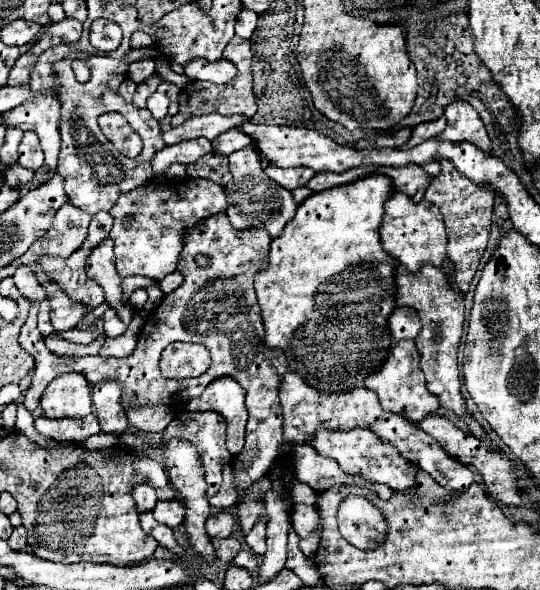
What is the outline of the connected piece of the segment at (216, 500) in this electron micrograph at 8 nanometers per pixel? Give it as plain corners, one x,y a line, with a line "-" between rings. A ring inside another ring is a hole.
227,465
222,471
223,482
220,493
209,499
210,506
219,510
230,508
236,503
237,489
233,483
232,465

